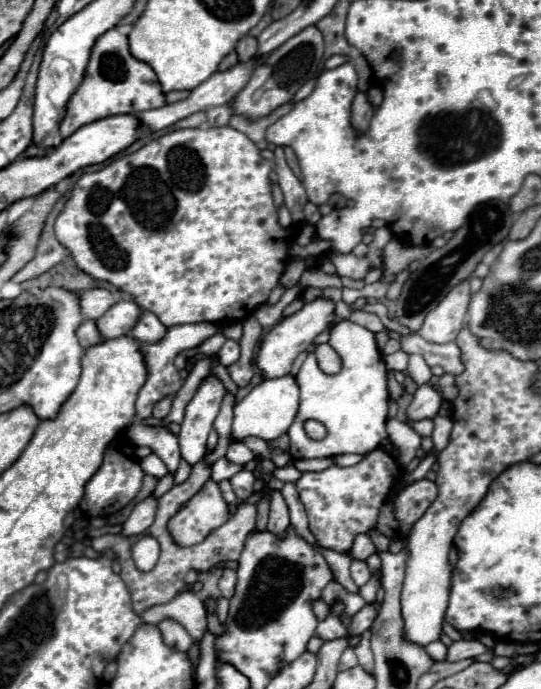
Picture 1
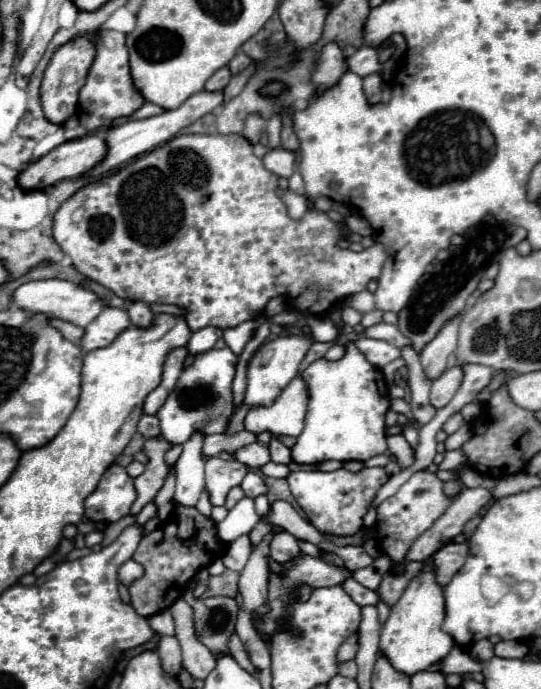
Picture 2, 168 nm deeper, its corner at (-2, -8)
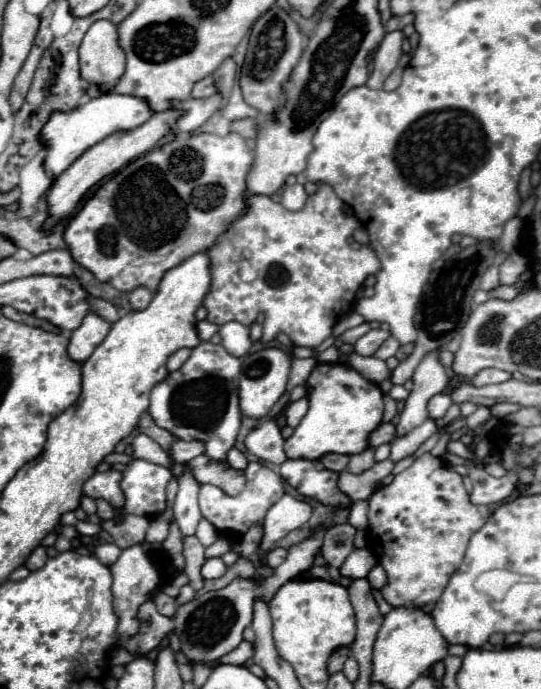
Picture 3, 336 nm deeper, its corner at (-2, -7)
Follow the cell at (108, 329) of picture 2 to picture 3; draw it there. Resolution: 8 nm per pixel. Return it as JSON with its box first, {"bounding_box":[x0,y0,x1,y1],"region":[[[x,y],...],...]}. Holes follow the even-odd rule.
{"bounding_box":[68,312,110,362],"region":[[[88,312],[84,316],[84,322],[70,336],[68,356],[76,362],[84,362],[94,352],[94,348],[106,338],[108,330],[110,324],[104,318],[94,312]]]}

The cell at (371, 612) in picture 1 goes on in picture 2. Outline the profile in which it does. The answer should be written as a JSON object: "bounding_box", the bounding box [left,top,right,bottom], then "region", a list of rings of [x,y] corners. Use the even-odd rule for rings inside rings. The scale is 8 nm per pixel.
{"bounding_box":[338,635,358,663],"region":[[[350,635],[338,649],[338,663],[342,661],[350,661],[356,657],[356,651],[358,651],[358,635]]]}

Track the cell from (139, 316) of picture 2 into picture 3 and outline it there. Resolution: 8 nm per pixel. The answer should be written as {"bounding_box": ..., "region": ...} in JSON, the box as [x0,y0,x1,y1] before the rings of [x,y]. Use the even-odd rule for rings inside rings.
{"bounding_box":[130,286,152,310],"region":[[[144,286],[130,292],[130,304],[134,310],[144,310],[150,304],[150,300],[152,300],[152,292]]]}

